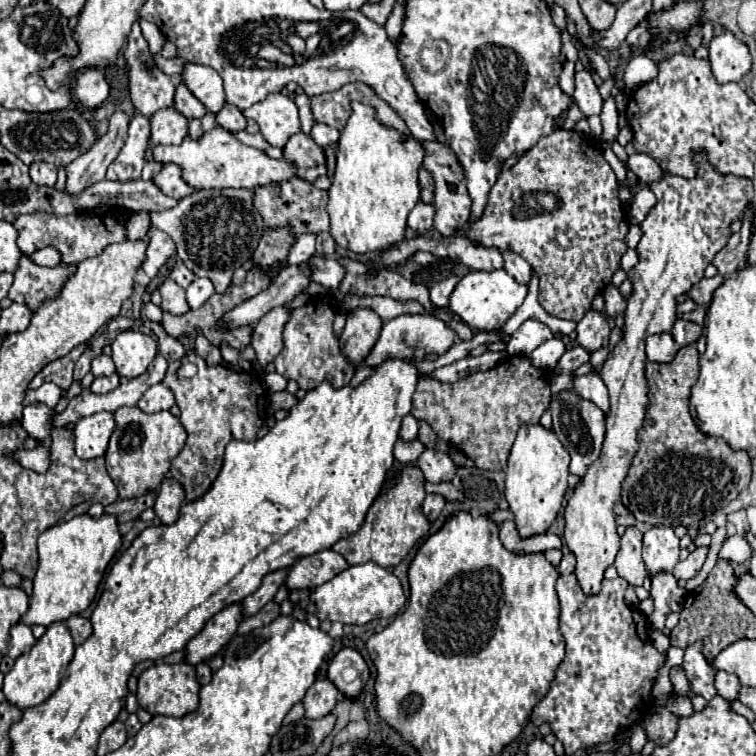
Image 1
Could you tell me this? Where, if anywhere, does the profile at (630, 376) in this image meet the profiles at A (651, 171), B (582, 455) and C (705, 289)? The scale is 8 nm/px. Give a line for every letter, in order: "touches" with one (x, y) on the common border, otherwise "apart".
A: touches (658, 180)
B: touches (600, 450)
C: touches (694, 284)

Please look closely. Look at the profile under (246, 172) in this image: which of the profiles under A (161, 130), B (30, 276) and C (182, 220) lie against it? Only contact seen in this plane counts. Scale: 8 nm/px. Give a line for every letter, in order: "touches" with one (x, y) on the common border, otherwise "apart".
A: touches (168, 144)
B: apart
C: touches (225, 187)

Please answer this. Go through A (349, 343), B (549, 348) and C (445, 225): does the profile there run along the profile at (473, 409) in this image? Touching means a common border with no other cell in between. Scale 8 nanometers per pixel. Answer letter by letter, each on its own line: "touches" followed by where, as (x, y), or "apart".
A: apart
B: touches (536, 365)
C: apart

